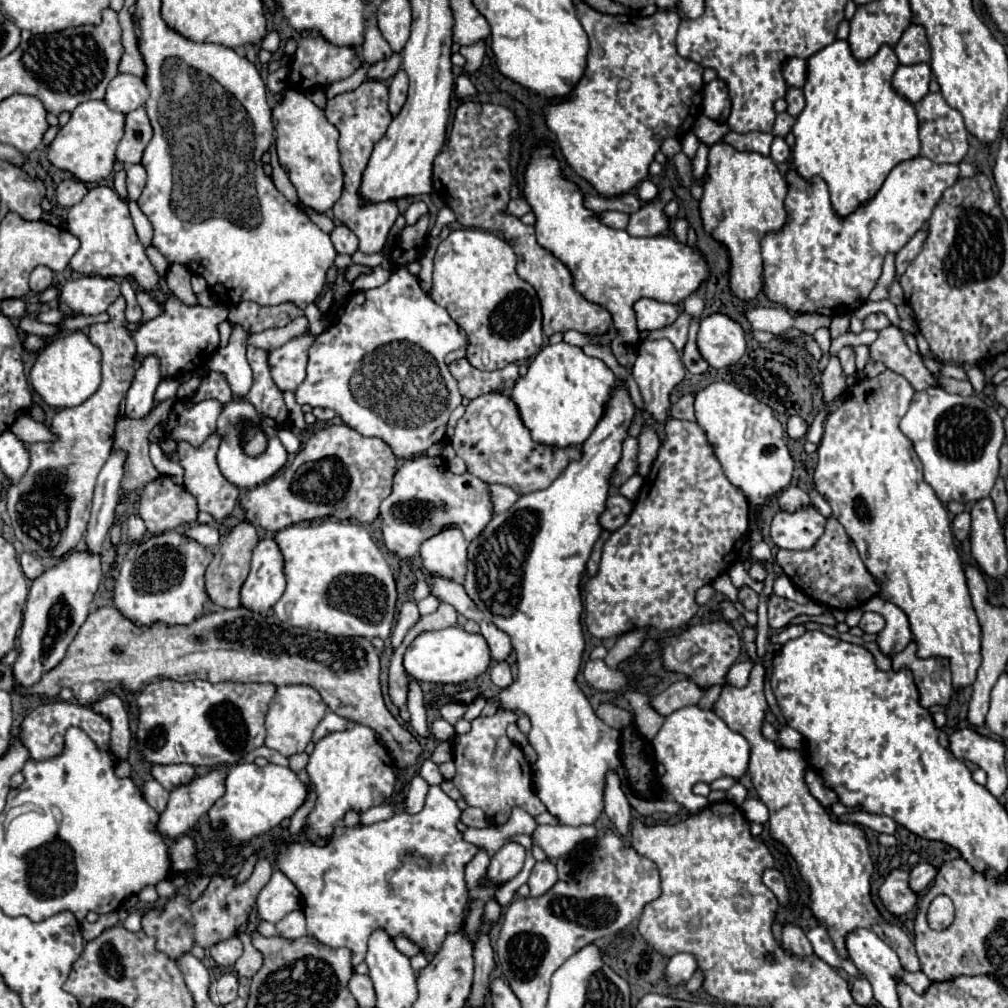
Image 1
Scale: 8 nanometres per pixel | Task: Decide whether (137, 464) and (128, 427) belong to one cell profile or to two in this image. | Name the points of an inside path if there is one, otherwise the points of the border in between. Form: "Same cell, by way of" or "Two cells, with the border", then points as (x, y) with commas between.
Same cell, by way of (138, 444)

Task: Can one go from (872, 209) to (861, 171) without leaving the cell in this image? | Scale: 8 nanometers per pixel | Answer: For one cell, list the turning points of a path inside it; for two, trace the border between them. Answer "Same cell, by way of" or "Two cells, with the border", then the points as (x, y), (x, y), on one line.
Two cells, with the border (846, 216), (857, 210), (862, 203), (873, 198), (890, 172)

